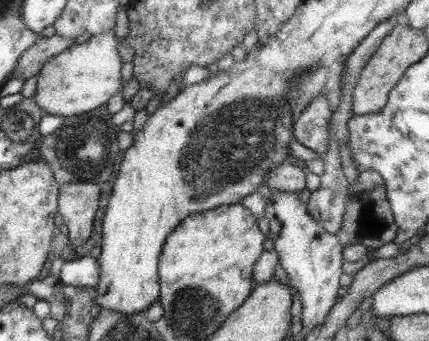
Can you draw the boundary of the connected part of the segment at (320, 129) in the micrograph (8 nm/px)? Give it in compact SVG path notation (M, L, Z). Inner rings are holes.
M327 95L314 98L313 102L298 116L293 123L293 136L305 148L323 155L329 150L332 113Z

